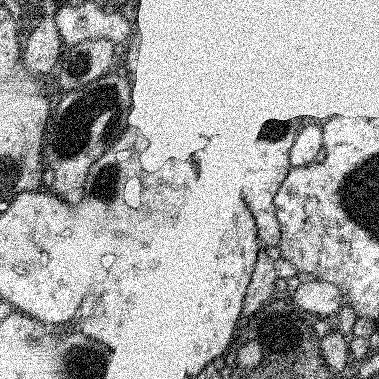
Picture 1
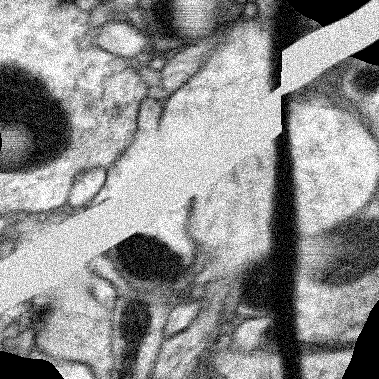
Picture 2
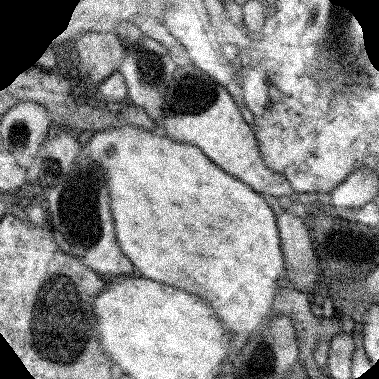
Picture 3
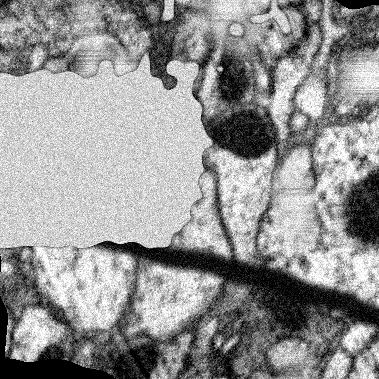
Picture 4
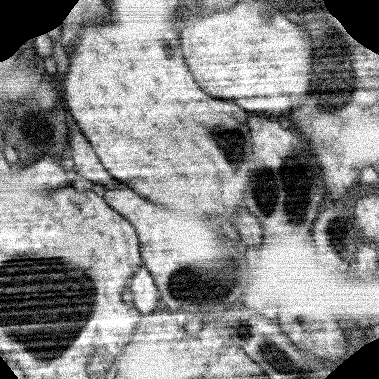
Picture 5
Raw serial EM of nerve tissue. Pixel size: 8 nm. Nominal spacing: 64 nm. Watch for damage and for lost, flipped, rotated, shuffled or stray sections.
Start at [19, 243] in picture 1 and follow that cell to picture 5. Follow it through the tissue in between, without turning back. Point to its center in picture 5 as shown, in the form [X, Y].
[251, 56]

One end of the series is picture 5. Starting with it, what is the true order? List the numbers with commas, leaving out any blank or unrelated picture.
5, 1, 2, 4, 3

